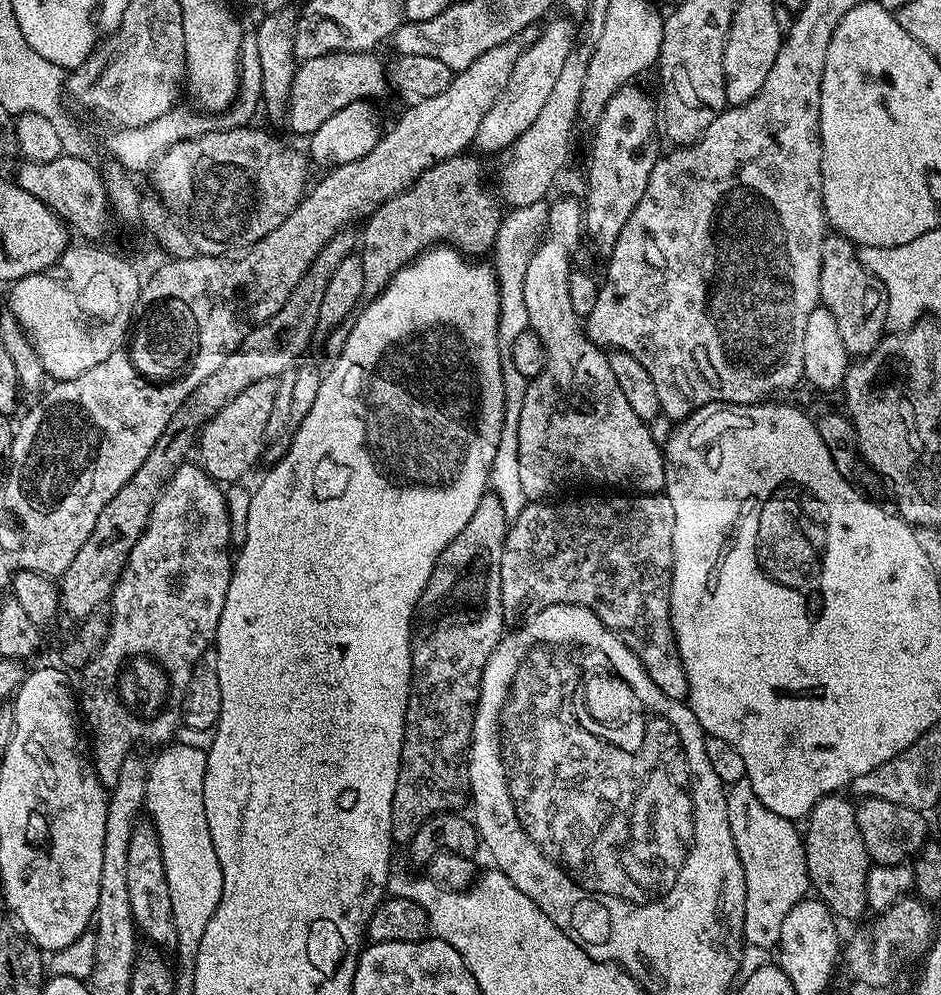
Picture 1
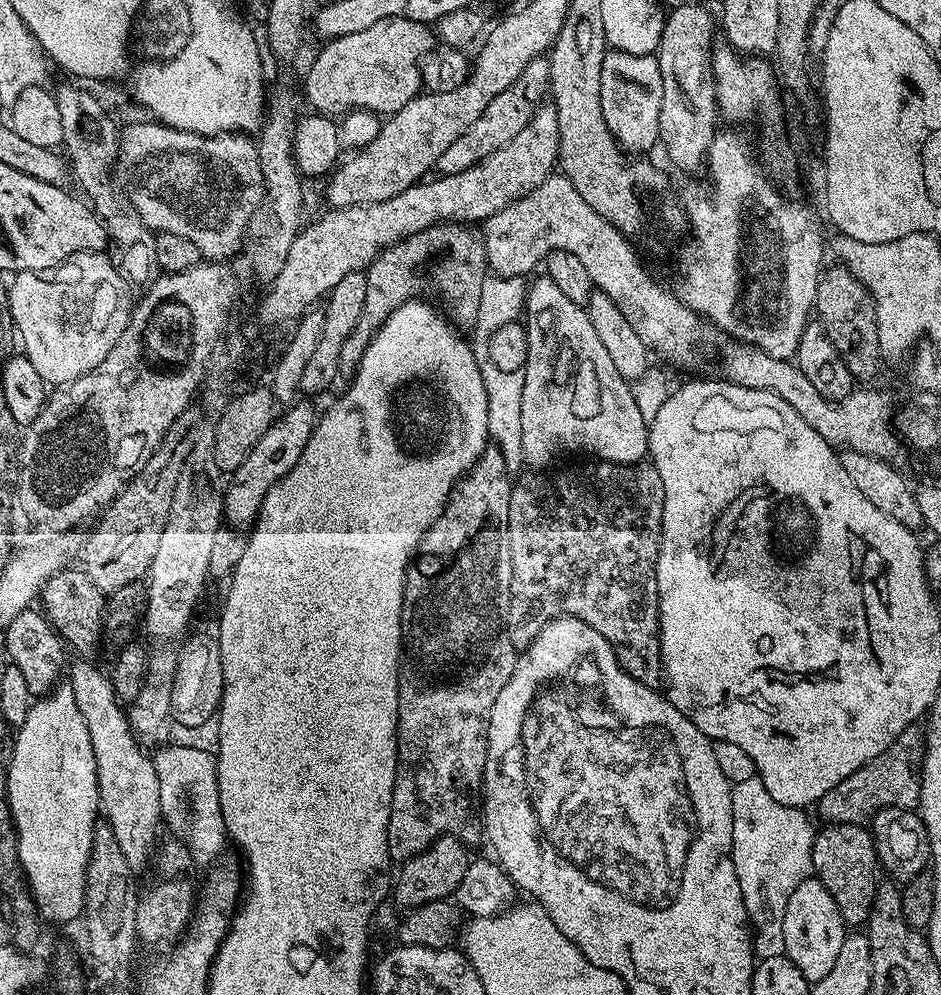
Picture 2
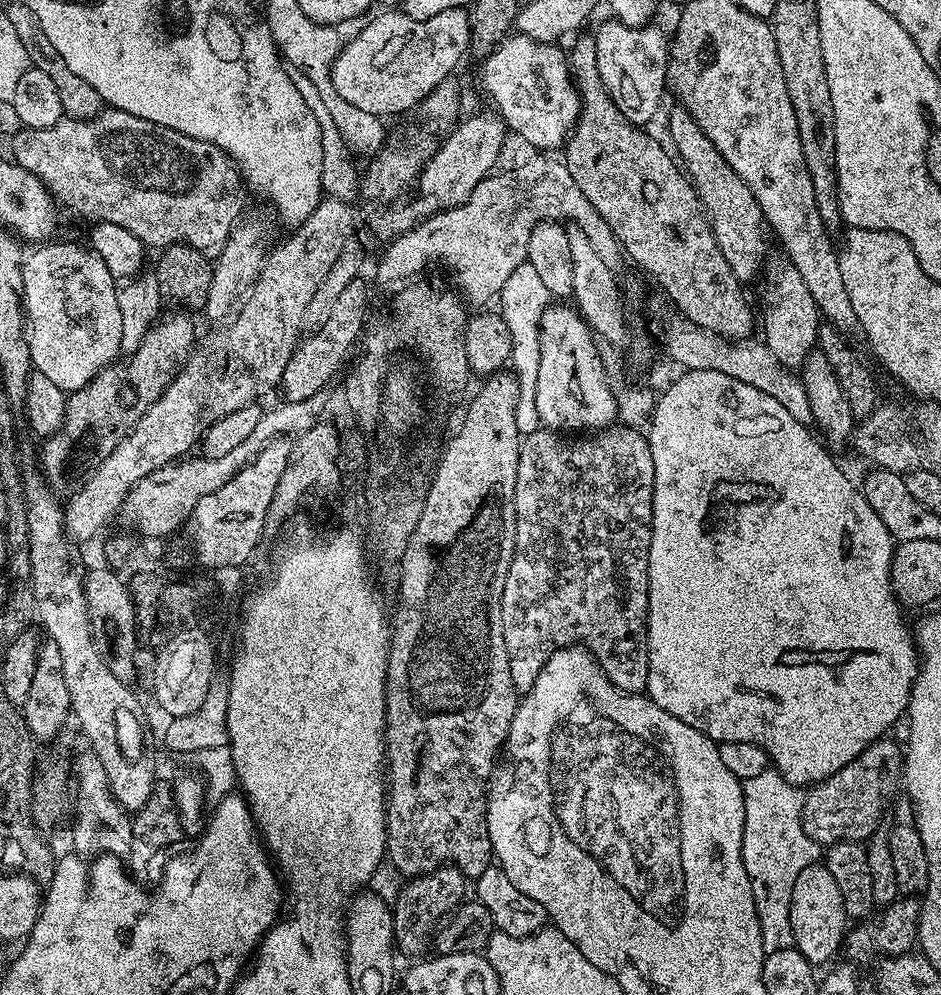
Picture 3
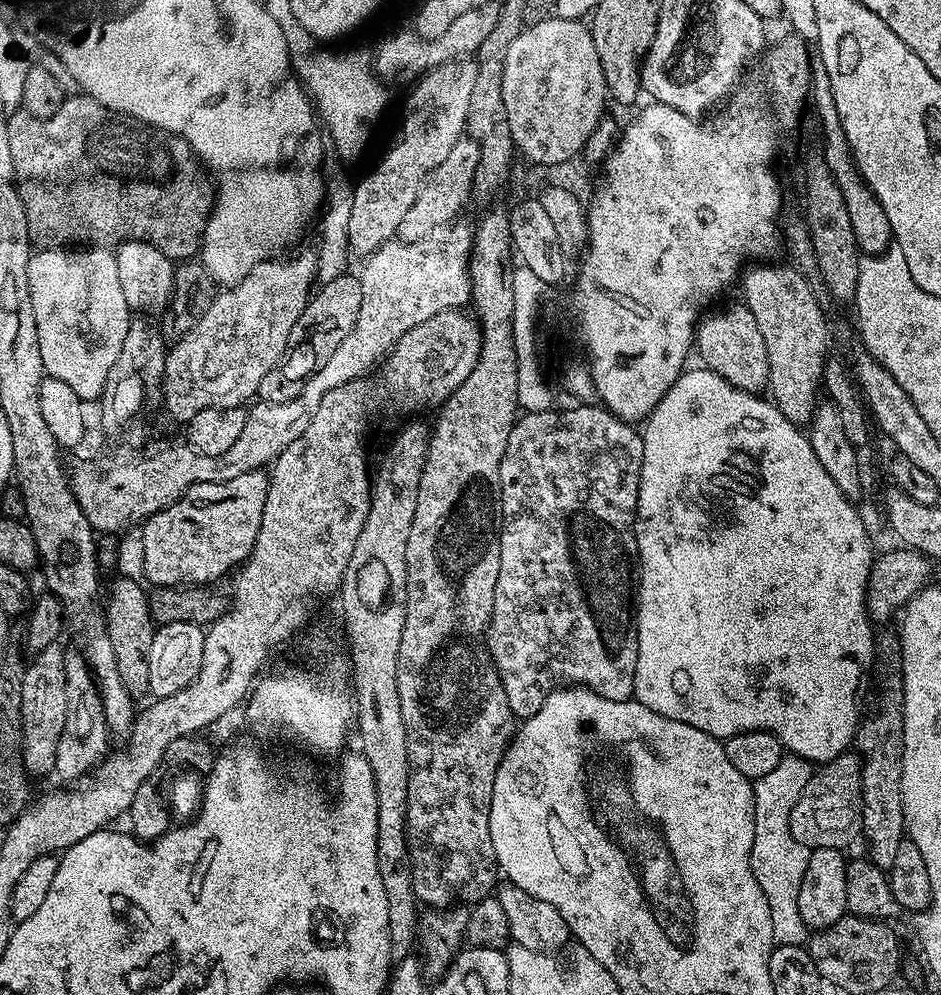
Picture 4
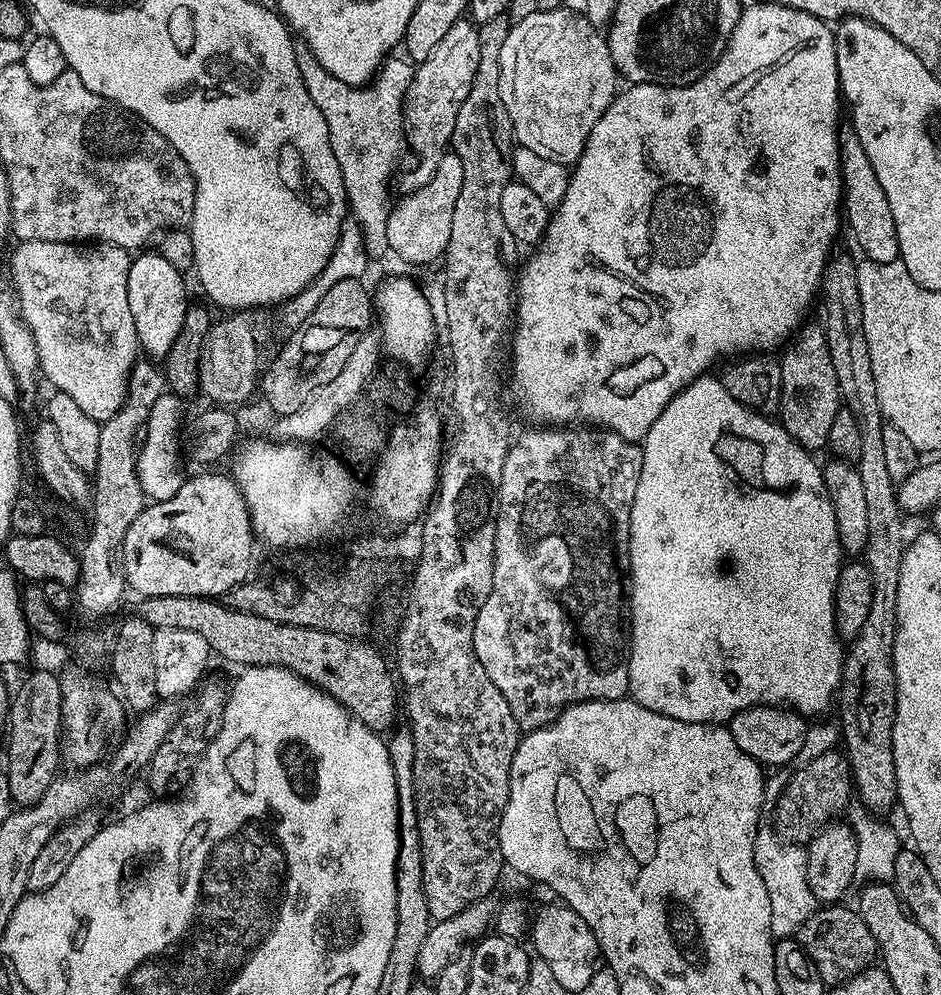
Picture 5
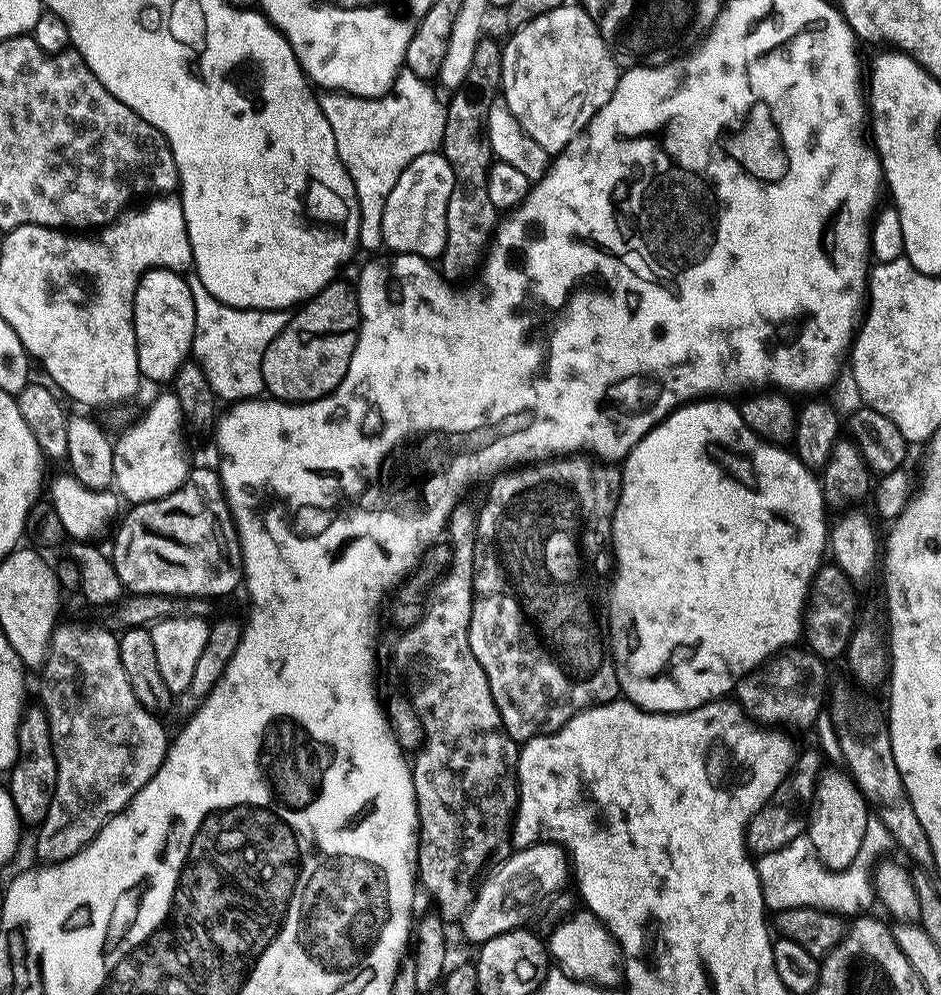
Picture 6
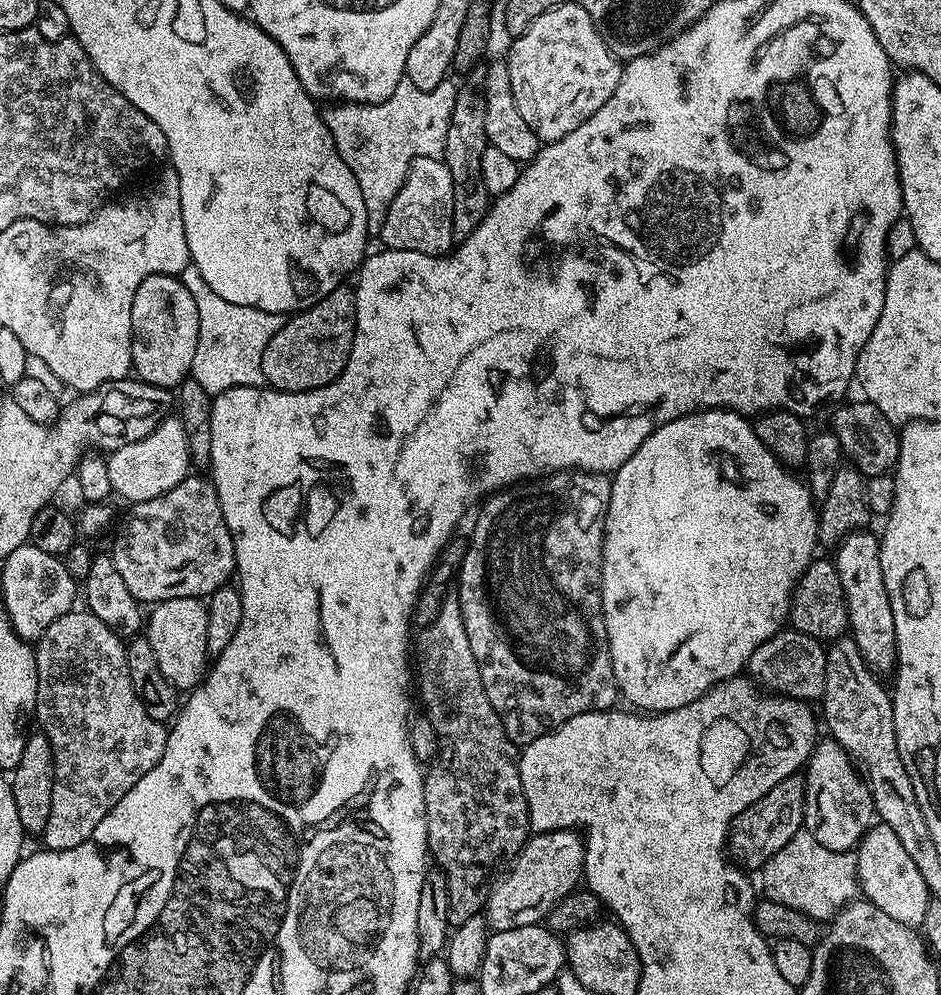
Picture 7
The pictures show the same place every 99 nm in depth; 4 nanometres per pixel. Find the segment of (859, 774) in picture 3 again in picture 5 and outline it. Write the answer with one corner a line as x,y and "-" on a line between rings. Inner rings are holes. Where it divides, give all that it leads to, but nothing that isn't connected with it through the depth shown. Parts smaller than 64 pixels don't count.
833,750
818,754
809,764
799,765
795,770
797,772
789,775
774,802
774,827
786,842
807,846
833,818
839,817
836,815
847,806
848,799
853,799
852,767
843,751

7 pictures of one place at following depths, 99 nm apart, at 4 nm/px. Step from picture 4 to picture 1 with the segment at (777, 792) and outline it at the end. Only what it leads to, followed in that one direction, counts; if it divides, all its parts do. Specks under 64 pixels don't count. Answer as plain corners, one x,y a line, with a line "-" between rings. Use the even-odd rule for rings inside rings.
747,778
727,785
726,814
746,878
744,943
749,949
775,949
782,938
786,914
810,892
801,829
793,821
766,810
766,806
758,802
758,794
754,794
754,786
750,786

